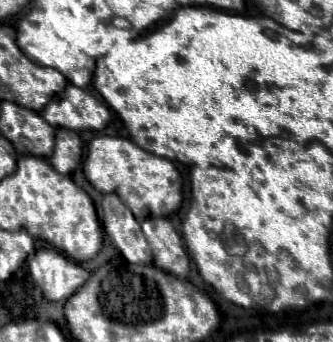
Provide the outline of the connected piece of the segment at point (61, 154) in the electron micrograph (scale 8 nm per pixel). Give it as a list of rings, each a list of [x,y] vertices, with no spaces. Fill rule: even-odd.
[[[57,129],[55,131],[55,149],[49,157],[49,163],[55,167],[55,171],[69,175],[81,159],[81,137],[75,131],[69,129]]]

